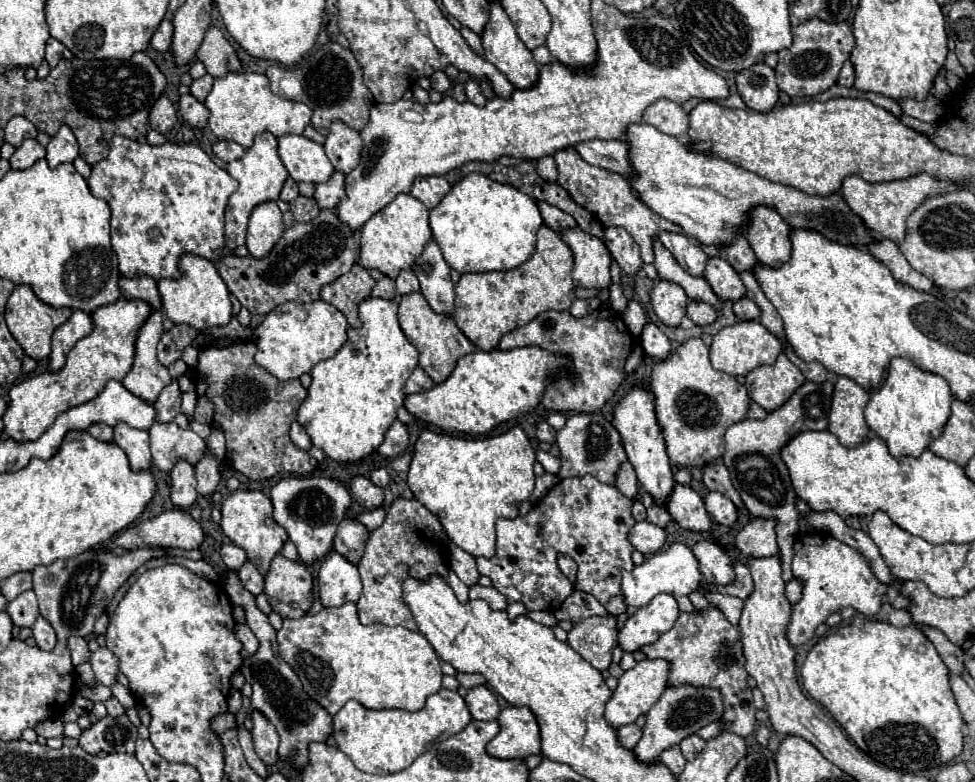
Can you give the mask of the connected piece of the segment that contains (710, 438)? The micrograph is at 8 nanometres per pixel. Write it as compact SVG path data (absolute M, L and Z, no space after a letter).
M700 338L686 340L668 358L656 362L650 388L656 396L656 418L664 432L670 462L684 468L702 468L718 460L724 454L726 430L746 418L752 402L744 384L712 368L708 346Z

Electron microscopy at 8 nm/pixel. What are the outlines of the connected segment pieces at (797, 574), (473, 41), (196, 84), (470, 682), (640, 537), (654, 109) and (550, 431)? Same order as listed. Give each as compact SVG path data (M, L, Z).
M800 532L796 536L792 572L794 578L804 582L802 600L792 606L792 616L786 628L786 638L794 648L814 638L816 628L826 622L832 612L838 612L846 606L852 606L868 616L876 614L882 606L882 594L888 590L888 586L878 582L878 578L872 574L870 564L860 552L854 552L850 546L824 534Z
M460 28L460 34L462 34L462 38L468 42L468 46L470 46L478 56L484 54L484 52L482 52L482 44L480 44L480 36L478 36L478 34L474 34L470 28Z
M204 74L202 78L198 78L198 80L194 80L192 82L192 86L190 86L190 94L192 96L196 96L200 102L204 102L206 100L206 96L210 94L210 88L214 86L214 78L210 76L210 74Z
M458 672L458 674L456 674L456 680L458 680L460 686L464 686L464 688L474 688L474 686L486 684L486 680L484 680L480 674L462 674L462 672Z
M638 522L628 532L628 540L632 542L632 546L638 552L642 552L642 554L654 554L654 552L658 552L664 546L666 532L664 532L664 528L652 524L652 522Z
M660 98L644 110L644 122L668 136L684 136L690 128L690 118L680 104Z
M540 422L538 426L536 426L536 438L538 440L544 440L544 442L550 442L550 444L554 444L554 428L552 426L548 426L546 422Z

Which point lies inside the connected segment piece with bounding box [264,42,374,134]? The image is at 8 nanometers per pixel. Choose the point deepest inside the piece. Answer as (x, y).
(331, 78)

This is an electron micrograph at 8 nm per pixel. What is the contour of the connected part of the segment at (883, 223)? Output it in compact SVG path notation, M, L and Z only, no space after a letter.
M922 172L922 174L906 178L906 180L894 180L894 182L882 182L882 184L870 184L866 180L862 180L860 176L848 176L844 180L840 192L842 192L844 200L848 202L848 206L862 218L866 228L880 234L882 238L888 238L888 240L900 244L906 234L906 218L914 212L914 208L932 194L944 194L944 192L950 192L956 188L958 186L954 186L950 182L934 180L932 176Z

